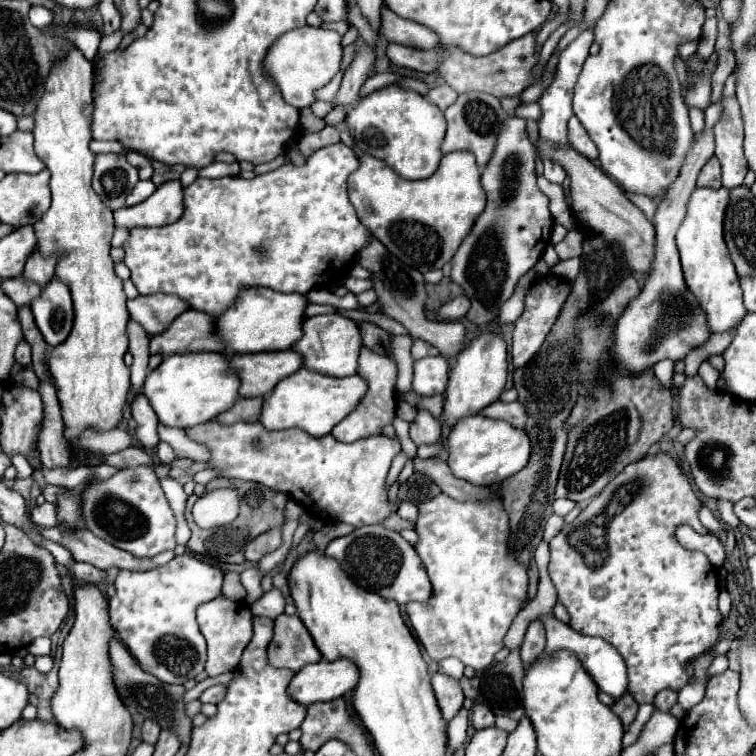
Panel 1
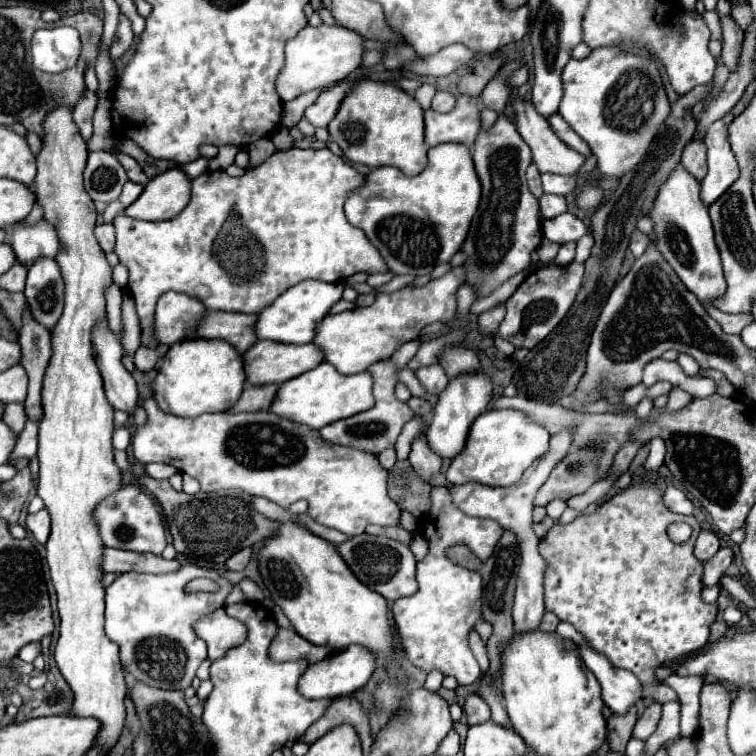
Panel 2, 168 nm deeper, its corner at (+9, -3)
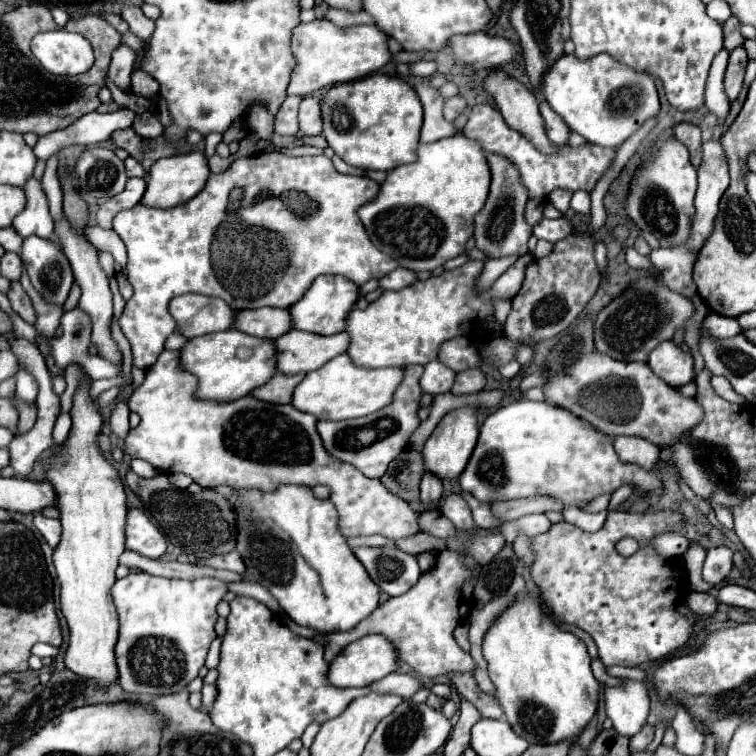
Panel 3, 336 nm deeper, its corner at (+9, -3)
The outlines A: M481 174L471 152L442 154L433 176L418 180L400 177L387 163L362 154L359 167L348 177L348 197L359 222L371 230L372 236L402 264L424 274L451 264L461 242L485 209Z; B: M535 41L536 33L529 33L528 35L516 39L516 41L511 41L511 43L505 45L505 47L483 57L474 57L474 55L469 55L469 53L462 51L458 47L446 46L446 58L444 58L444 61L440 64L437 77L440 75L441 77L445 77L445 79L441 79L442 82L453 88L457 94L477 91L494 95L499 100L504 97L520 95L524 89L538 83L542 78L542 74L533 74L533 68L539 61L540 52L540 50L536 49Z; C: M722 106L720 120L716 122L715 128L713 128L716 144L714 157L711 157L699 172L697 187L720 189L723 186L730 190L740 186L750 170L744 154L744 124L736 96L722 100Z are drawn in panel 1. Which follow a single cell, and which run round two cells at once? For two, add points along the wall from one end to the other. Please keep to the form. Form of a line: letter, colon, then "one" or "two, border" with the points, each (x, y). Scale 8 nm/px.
A: one
B: one
C: two, border (714, 155), (720, 164), (722, 185)

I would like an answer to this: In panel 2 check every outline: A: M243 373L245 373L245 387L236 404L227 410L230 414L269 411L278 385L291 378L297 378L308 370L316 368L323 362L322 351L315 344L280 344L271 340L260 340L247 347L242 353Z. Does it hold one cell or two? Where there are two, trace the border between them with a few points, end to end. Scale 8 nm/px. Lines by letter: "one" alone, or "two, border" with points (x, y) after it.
A: two, border (245, 385), (266, 385), (269, 383), (277, 385)

